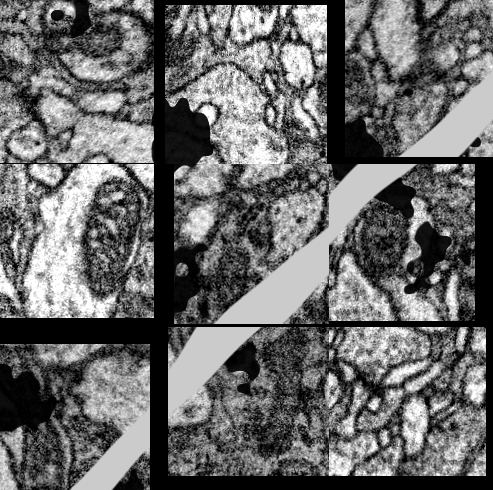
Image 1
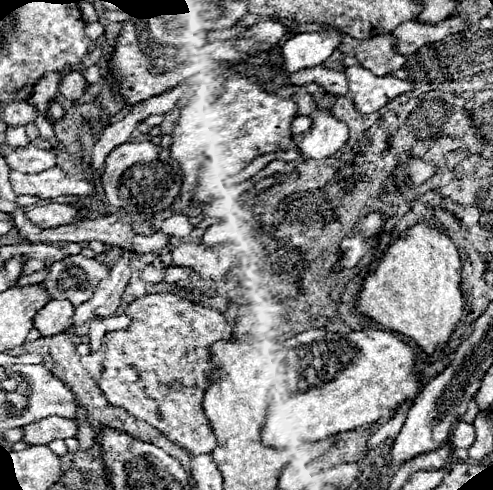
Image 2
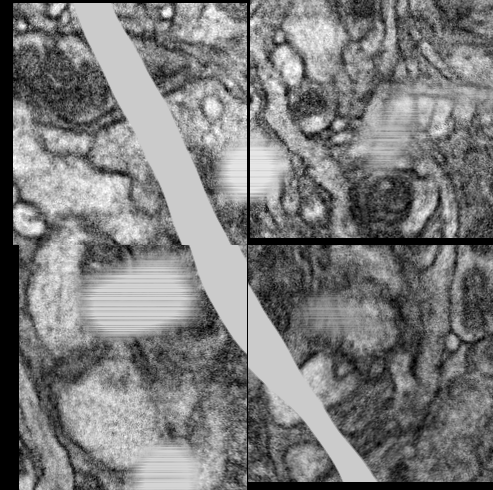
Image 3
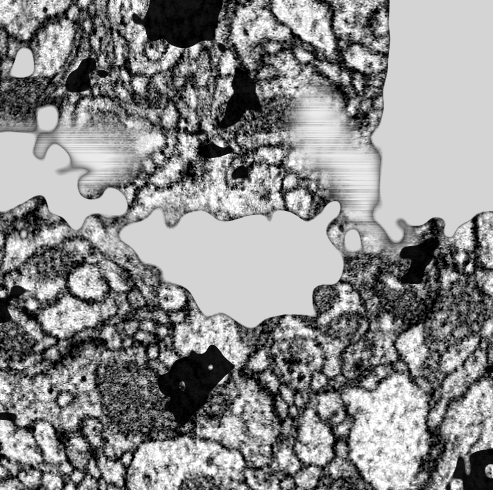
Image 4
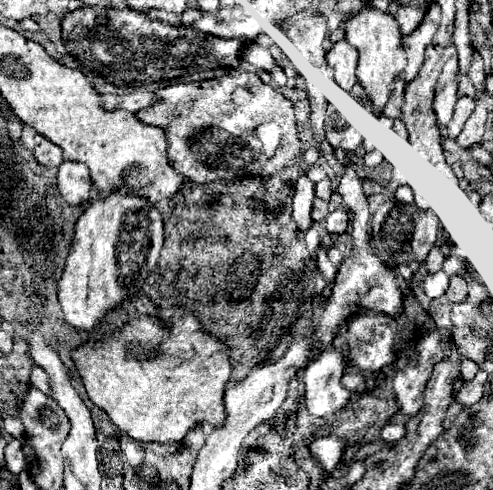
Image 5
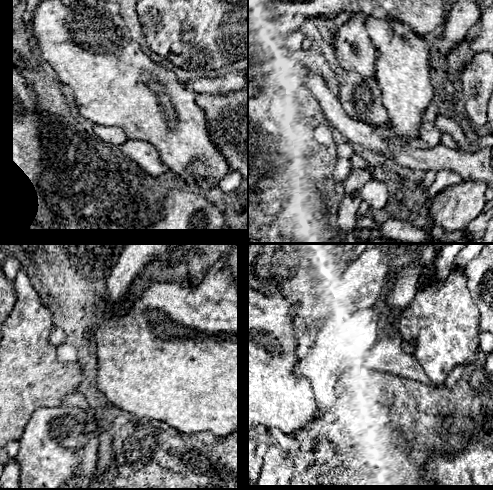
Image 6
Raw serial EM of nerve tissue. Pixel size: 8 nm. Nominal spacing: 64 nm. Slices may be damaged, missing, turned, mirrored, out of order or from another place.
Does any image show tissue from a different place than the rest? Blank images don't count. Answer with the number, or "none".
4

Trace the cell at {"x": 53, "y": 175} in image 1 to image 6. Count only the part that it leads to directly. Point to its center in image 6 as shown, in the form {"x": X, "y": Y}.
{"x": 143, "y": 153}

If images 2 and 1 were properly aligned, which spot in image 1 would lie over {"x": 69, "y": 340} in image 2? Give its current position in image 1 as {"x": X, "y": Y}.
{"x": 277, "y": 66}

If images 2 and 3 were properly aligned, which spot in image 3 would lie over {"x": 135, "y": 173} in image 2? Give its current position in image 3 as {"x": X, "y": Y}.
{"x": 398, "y": 205}

